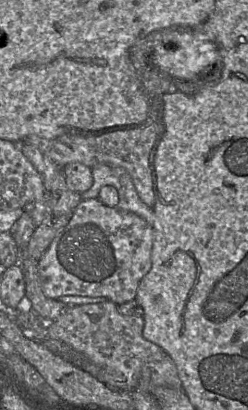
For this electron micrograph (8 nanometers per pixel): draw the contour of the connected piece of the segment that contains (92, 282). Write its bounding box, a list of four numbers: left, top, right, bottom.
[39,198,154,305]

